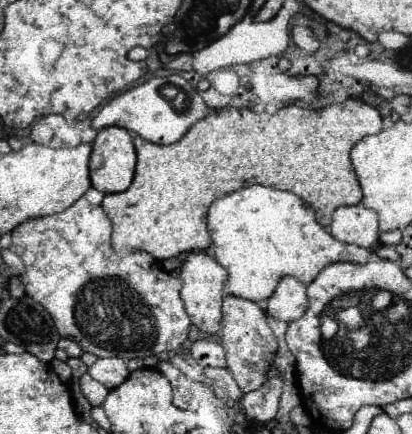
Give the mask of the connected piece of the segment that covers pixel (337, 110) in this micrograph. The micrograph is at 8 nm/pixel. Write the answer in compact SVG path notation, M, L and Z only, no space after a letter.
M347 97L343 103L329 103L329 105L325 105L325 107L321 107L321 109L310 109L298 106L296 103L289 103L289 105L285 105L283 109L279 109L275 115L269 115L269 113L265 113L265 111L261 111L261 113L257 113L257 111L253 111L253 109L249 109L249 107L221 107L221 109L213 109L213 111L209 111L203 119L199 119L197 123L193 123L189 129L187 129L187 133L179 139L179 141L175 141L175 143L171 143L171 145L157 145L157 143L149 143L149 141L143 141L139 135L133 135L133 145L135 145L135 153L137 153L137 173L135 173L135 179L133 179L133 183L131 183L131 187L127 189L127 191L123 191L123 193L111 193L111 195L107 195L105 197L105 201L103 201L103 207L105 207L105 211L107 211L107 215L111 217L111 221L113 221L113 247L115 247L115 251L119 253L119 255L123 255L123 253L129 253L129 251L133 251L133 249L143 249L143 251L149 251L151 255L153 255L154 259L157 259L157 265L159 267L161 265L161 261L164 259L169 259L169 257L175 257L175 255L179 255L181 251L187 251L187 249L207 249L209 247L209 243L211 243L211 239L209 239L209 229L207 229L207 219L205 219L205 215L207 215L207 209L209 209L209 205L213 203L213 199L219 199L221 195L225 195L225 193L229 193L229 191L235 191L235 189L239 189L241 187L241 183L261 183L261 185L271 185L271 187L277 187L277 189L283 189L283 191L291 191L291 193L295 193L295 195L299 195L305 203L309 203L313 209L315 209L315 215L317 215L317 221L323 225L323 227L329 227L331 225L331 213L337 209L337 207L341 207L341 205L357 205L357 203L361 203L361 199L363 199L363 191L361 191L361 185L359 185L359 179L357 179L357 175L355 175L355 171L351 169L351 161L349 161L349 151L351 151L351 147L359 141L359 139L363 139L365 135L373 135L373 133L379 133L383 129L383 123L381 123L381 115L377 113L377 109L373 107L373 105L369 105L369 103L365 103L365 101L361 101L361 99L357 99L357 97Z

